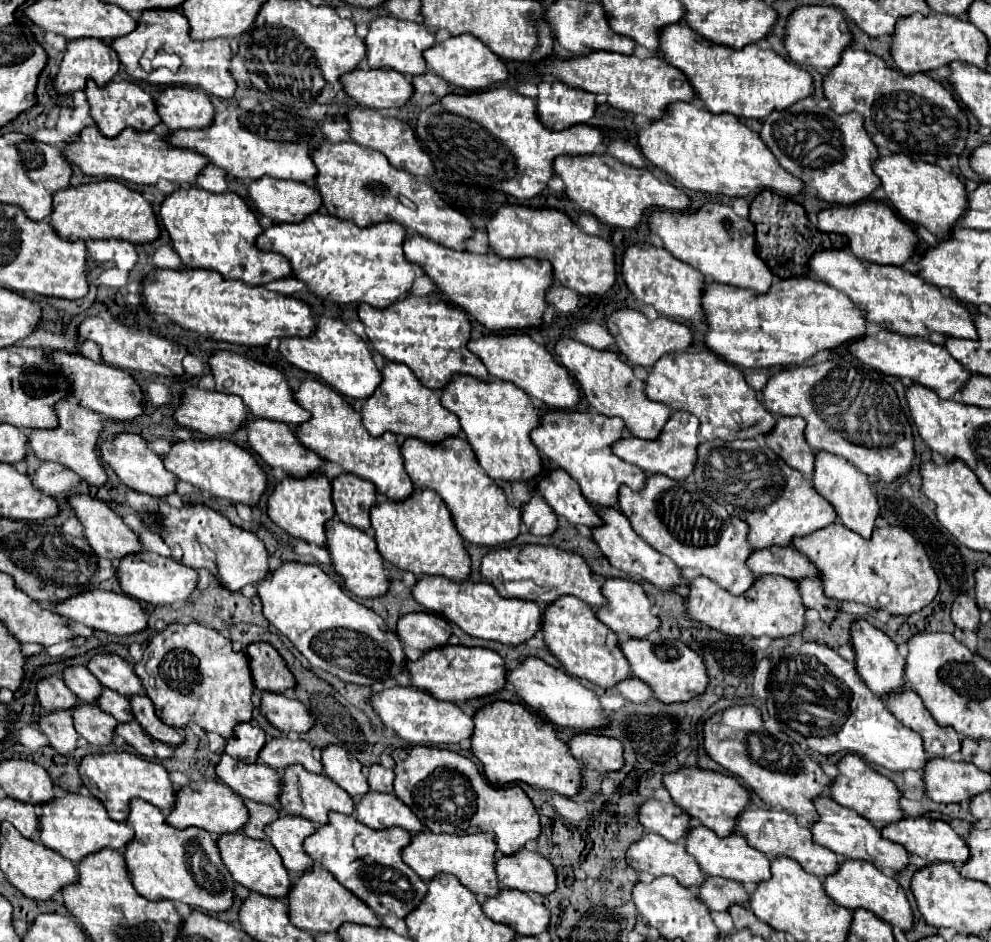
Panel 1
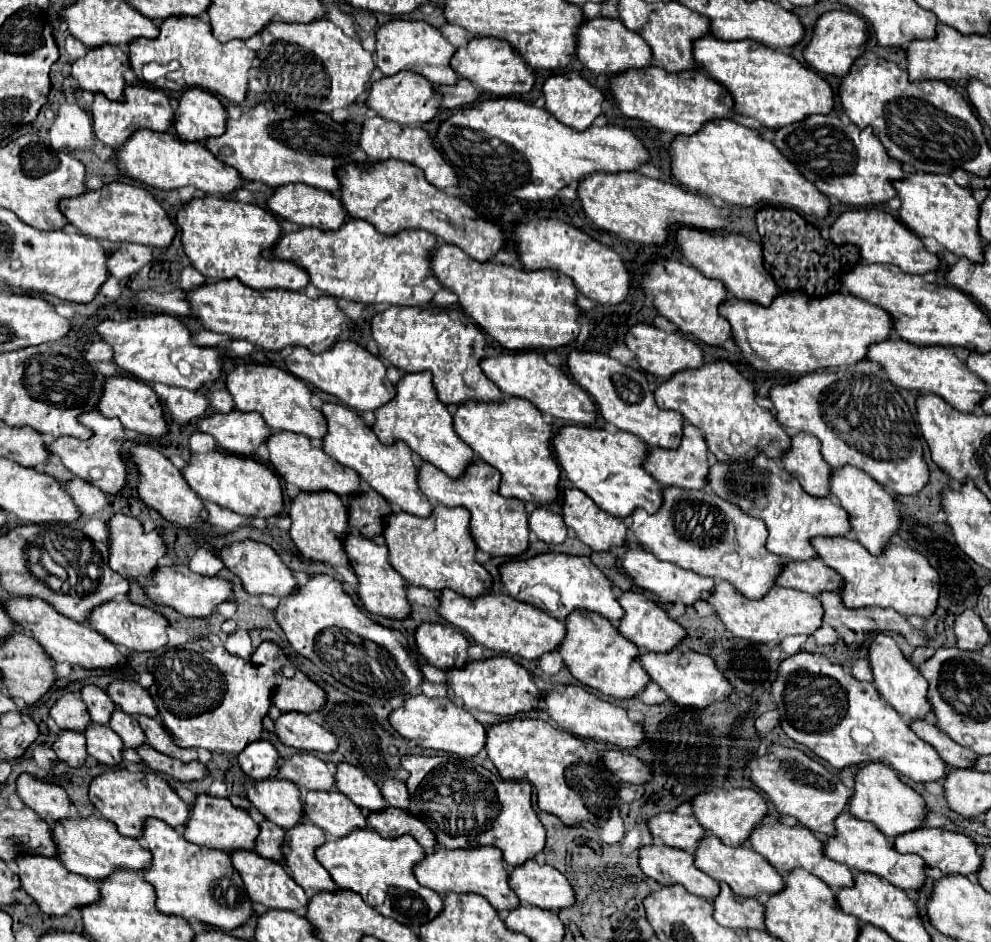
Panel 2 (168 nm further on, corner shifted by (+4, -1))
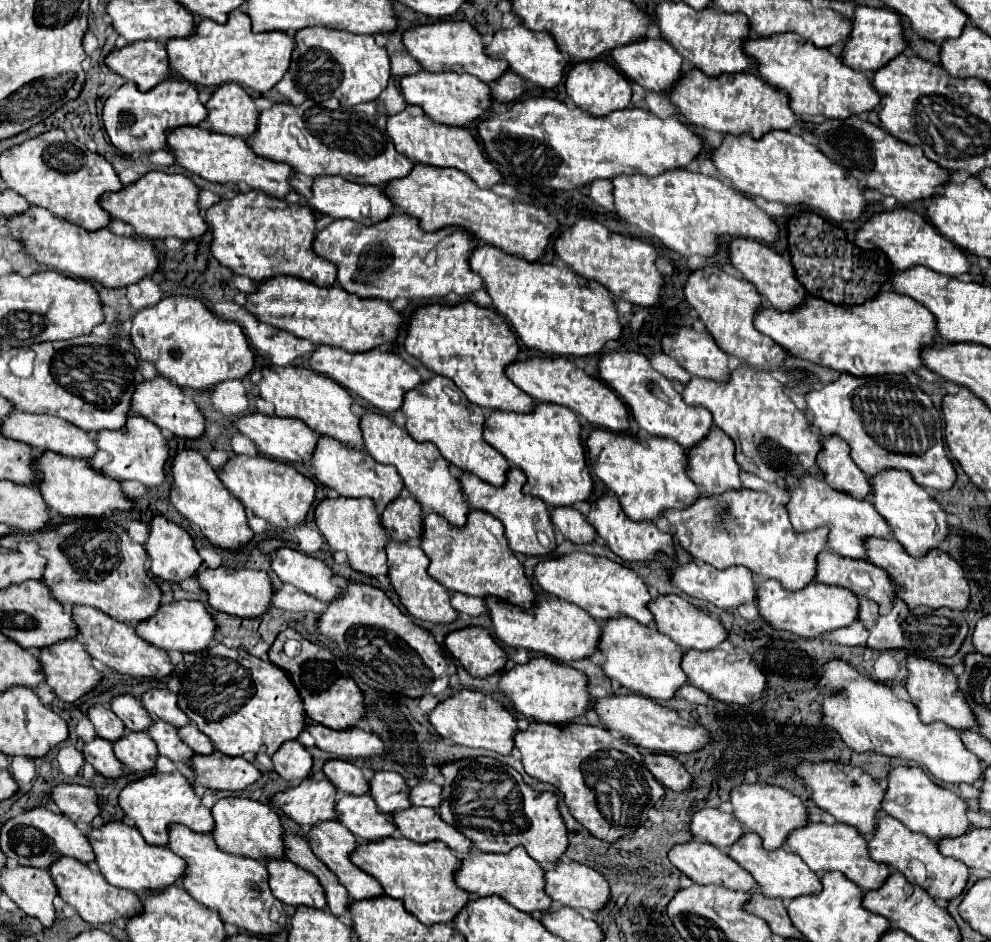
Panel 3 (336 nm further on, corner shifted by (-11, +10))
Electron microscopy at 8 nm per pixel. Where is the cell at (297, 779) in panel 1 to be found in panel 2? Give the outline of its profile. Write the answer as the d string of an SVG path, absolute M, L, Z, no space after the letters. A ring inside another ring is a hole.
M308 791L302 801L304 817L330 837L344 837L356 827L368 827L362 809L340 791Z

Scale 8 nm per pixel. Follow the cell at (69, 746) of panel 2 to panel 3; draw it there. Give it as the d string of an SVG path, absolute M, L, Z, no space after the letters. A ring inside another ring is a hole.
M95 738L93 742L85 744L83 756L105 778L117 780L117 778L121 778L125 774L121 762L113 754L113 744L103 740L103 738Z

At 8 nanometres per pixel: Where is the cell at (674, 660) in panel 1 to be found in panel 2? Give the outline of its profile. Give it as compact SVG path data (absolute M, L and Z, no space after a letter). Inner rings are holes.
M678 647L668 653L640 653L636 657L636 663L644 667L644 671L652 677L652 681L674 701L682 707L698 707L704 709L720 699L724 699L732 687L726 681L726 677L716 669L714 659L696 651L680 651Z

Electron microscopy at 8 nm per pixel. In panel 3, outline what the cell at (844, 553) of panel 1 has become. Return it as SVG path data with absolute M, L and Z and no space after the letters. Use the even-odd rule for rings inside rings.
M873 538L867 540L867 554L869 562L877 564L879 568L887 570L891 580L897 586L897 598L905 600L909 608L929 606L929 608L951 608L951 610L965 610L969 606L969 584L963 574L963 568L945 552L931 550L921 558L909 556L903 546L895 538Z

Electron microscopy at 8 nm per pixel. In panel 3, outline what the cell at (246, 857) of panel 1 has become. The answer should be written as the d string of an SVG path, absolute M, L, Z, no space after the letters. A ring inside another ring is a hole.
M269 860L267 870L271 892L279 902L295 908L309 906L323 910L327 906L323 886L311 872L289 860Z

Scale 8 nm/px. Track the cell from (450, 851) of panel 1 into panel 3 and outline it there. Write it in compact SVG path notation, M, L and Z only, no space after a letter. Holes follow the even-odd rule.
M521 846L511 850L509 854L485 854L475 852L467 860L463 860L461 870L455 874L455 882L459 888L477 896L501 896L505 902L515 906L521 912L549 912L551 898L545 894L545 870L539 862L535 862Z

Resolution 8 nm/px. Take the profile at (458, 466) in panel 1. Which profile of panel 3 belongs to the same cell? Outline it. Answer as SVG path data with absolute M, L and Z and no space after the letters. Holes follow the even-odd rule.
M511 468L507 472L507 482L501 488L485 484L483 480L479 480L477 476L473 476L469 472L461 472L461 488L463 488L463 494L465 494L469 506L475 510L483 510L503 522L505 536L507 536L513 552L519 552L525 556L547 556L557 548L549 508L543 500L539 500L535 496L525 496L525 492L523 492L525 482L527 482L527 478L523 476L523 472L519 468ZM541 534L545 534L549 538L549 544L541 544L541 540L539 540Z

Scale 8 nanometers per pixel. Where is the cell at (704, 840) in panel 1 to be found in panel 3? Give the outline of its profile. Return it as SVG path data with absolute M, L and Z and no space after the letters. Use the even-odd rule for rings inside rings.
M747 834L743 836L743 840L737 840L731 848L729 848L729 856L733 860L737 860L745 870L751 872L751 876L757 880L761 894L767 898L781 898L781 900L793 900L797 896L805 896L805 894L819 894L821 880L819 876L807 868L807 864L793 852L789 850L775 850L775 852L767 852L759 840L757 834Z

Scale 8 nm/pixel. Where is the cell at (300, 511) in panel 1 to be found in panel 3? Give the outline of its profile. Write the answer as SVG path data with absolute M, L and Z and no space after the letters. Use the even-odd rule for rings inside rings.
M327 498L315 510L315 522L321 534L327 538L333 550L347 554L347 560L353 570L365 576L387 576L387 554L385 544L389 536L381 524L381 516L375 510L375 504L369 498Z

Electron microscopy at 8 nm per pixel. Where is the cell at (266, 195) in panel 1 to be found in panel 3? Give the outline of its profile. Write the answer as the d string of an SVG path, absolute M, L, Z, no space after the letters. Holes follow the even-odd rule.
M315 178L313 182L313 196L309 200L309 206L315 208L321 214L327 214L331 218L349 218L361 224L377 224L379 220L391 216L395 212L395 204L385 196L385 190L371 184L357 184L343 178Z

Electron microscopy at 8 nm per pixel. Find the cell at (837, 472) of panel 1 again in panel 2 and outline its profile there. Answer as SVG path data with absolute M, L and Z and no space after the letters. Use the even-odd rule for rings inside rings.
M856 467L832 469L830 493L848 511L850 527L852 531L856 531L856 541L862 543L872 555L878 555L900 527L900 511L896 509L894 497L888 491L884 491L880 483L876 483L868 473Z

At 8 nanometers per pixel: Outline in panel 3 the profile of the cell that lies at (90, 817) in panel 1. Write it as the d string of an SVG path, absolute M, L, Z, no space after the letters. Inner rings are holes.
M109 822L101 828L93 828L89 832L89 842L95 852L95 862L105 880L115 888L131 890L137 896L145 896L147 892L161 892L185 876L187 864L181 856L173 854L165 846L147 844L137 828L131 828L125 822Z

